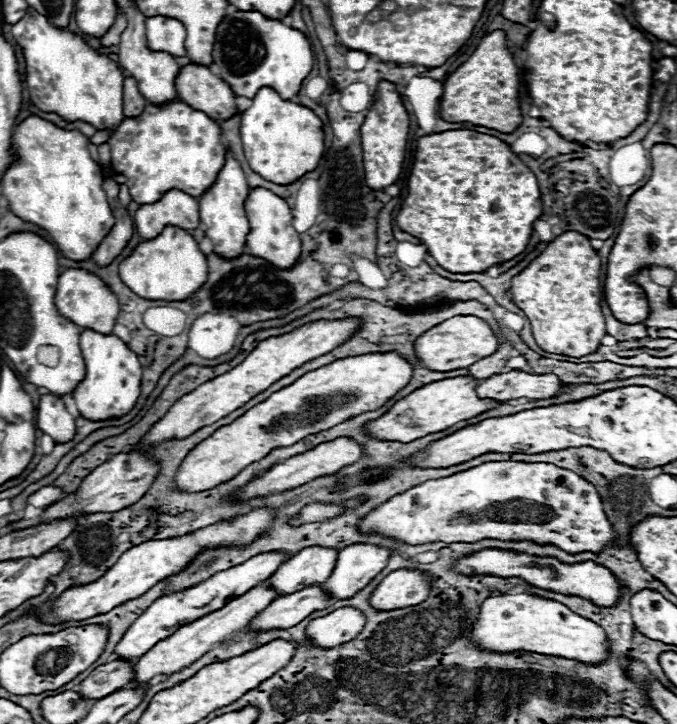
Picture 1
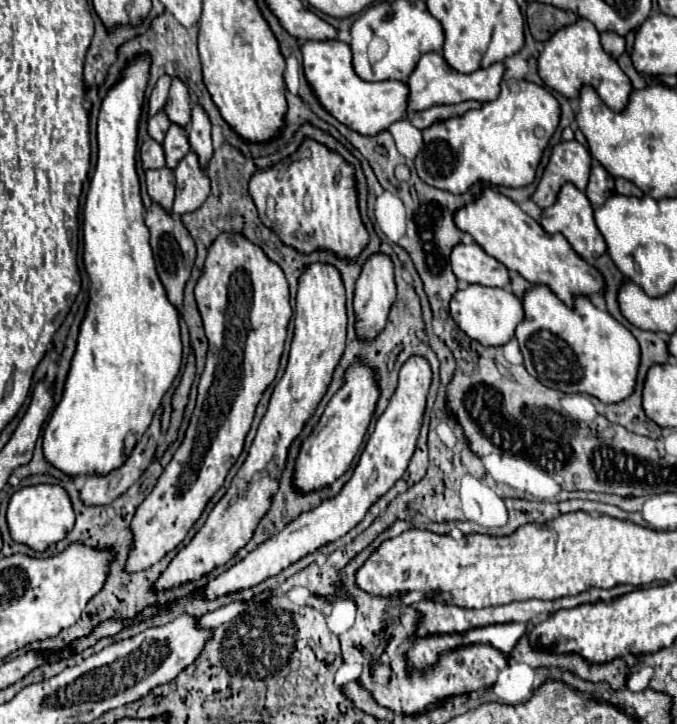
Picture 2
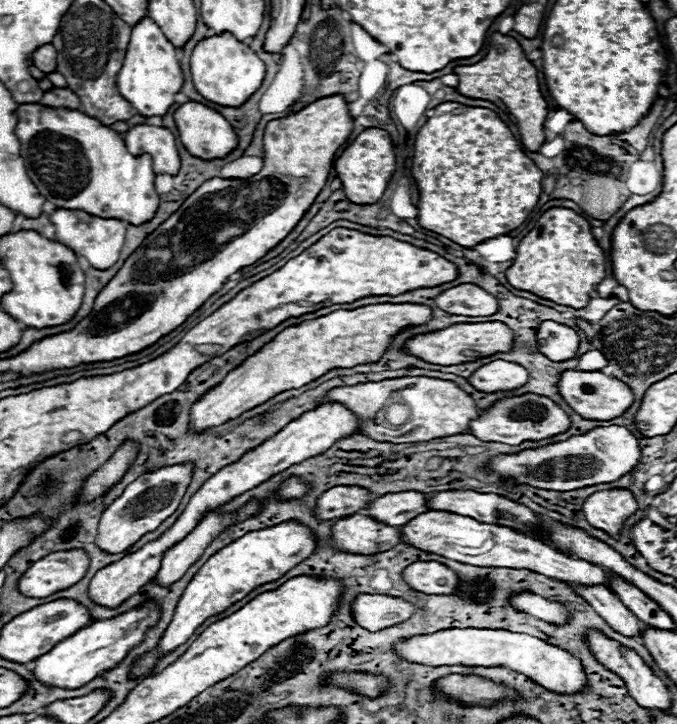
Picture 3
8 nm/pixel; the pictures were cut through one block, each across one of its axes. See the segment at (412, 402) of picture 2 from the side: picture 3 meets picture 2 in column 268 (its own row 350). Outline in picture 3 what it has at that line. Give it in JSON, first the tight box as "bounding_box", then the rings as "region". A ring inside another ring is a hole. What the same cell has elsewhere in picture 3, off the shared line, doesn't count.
{"bounding_box":[536,320,580,362],"region":[[[552,320],[540,324],[536,332],[536,340],[538,340],[538,350],[552,362],[564,362],[574,358],[580,342],[578,334],[572,328]]]}

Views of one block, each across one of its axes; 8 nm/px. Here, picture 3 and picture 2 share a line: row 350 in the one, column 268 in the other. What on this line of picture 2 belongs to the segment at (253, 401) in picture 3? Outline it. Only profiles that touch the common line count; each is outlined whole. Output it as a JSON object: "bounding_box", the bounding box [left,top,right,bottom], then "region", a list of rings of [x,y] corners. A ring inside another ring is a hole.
{"bounding_box":[126,232,292,572],"region":[[[222,232],[212,242],[212,246],[208,248],[206,264],[196,282],[194,294],[208,336],[206,368],[200,376],[196,408],[192,412],[192,420],[184,436],[184,442],[176,450],[164,474],[158,478],[154,490],[138,506],[130,522],[134,542],[126,560],[126,572],[140,572],[144,568],[150,568],[152,564],[160,562],[170,550],[174,550],[186,538],[194,522],[202,516],[208,500],[222,486],[228,470],[232,468],[232,464],[236,462],[236,458],[244,448],[244,438],[250,430],[256,404],[260,402],[260,396],[268,388],[268,384],[276,378],[278,362],[286,340],[286,328],[292,316],[288,282],[284,278],[282,268],[276,262],[268,260],[268,256],[264,256],[264,250],[260,246],[252,244],[250,240],[244,240],[244,236],[236,232]]]}

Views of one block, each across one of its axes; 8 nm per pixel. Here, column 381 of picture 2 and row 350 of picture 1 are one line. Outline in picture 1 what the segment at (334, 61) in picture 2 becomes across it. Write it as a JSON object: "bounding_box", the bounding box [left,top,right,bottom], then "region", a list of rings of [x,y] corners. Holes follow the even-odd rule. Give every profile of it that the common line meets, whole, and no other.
{"bounding_box":[72,328,142,420],"region":[[[88,328],[80,334],[80,350],[86,362],[86,376],[72,390],[78,412],[88,420],[106,420],[130,412],[140,396],[142,366],[138,356],[118,336],[100,336],[100,332],[88,332]]]}

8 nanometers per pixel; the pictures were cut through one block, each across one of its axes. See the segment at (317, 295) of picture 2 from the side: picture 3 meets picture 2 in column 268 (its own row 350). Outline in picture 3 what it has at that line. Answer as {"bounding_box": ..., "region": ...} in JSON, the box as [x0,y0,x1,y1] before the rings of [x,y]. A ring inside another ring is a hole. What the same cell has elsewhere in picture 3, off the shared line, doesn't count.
{"bounding_box":[404,322,512,364],"region":[[[478,322],[478,324],[452,324],[442,330],[426,332],[426,334],[416,334],[414,338],[406,340],[404,350],[410,352],[412,356],[430,362],[430,364],[462,364],[462,362],[472,362],[482,356],[492,356],[496,352],[506,352],[512,346],[512,332],[500,322]]]}

